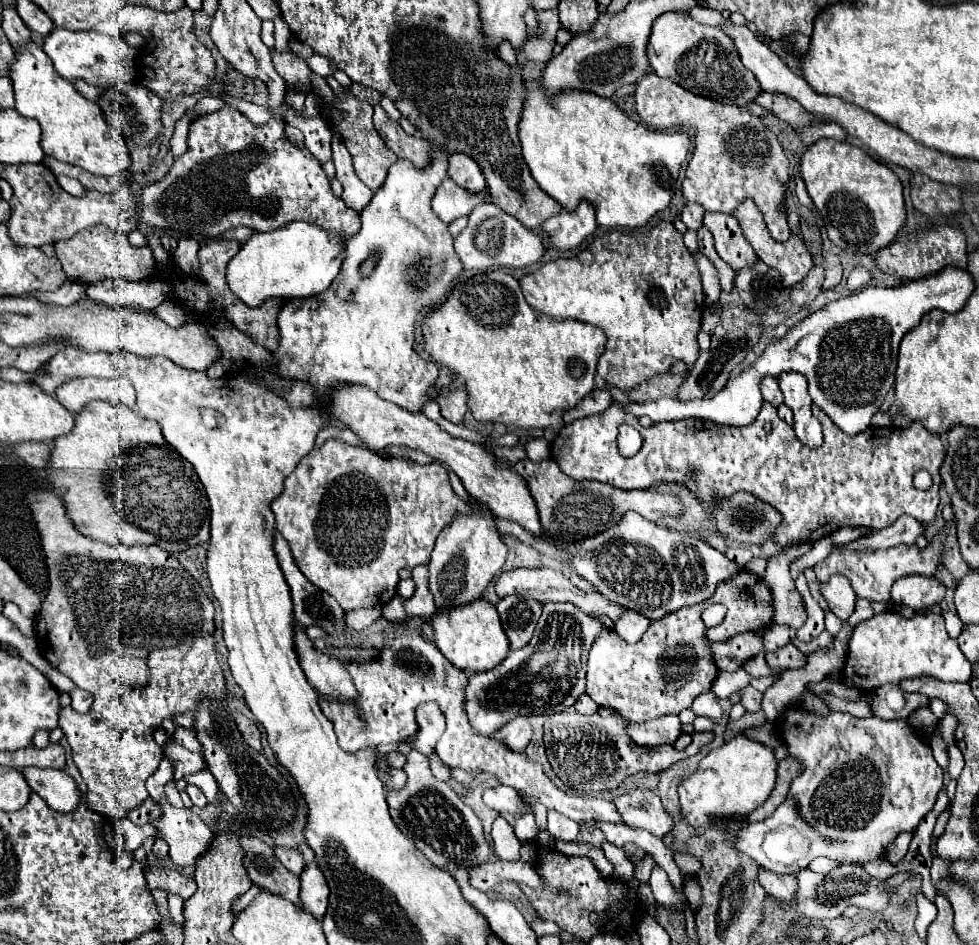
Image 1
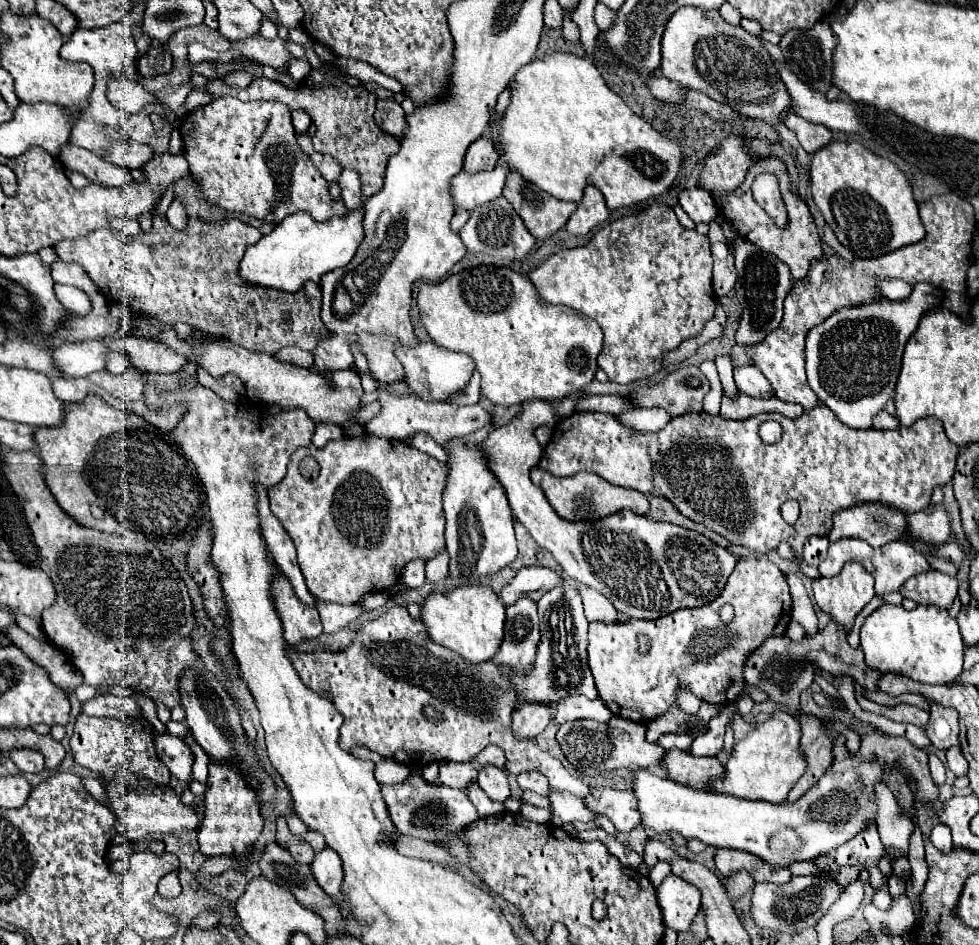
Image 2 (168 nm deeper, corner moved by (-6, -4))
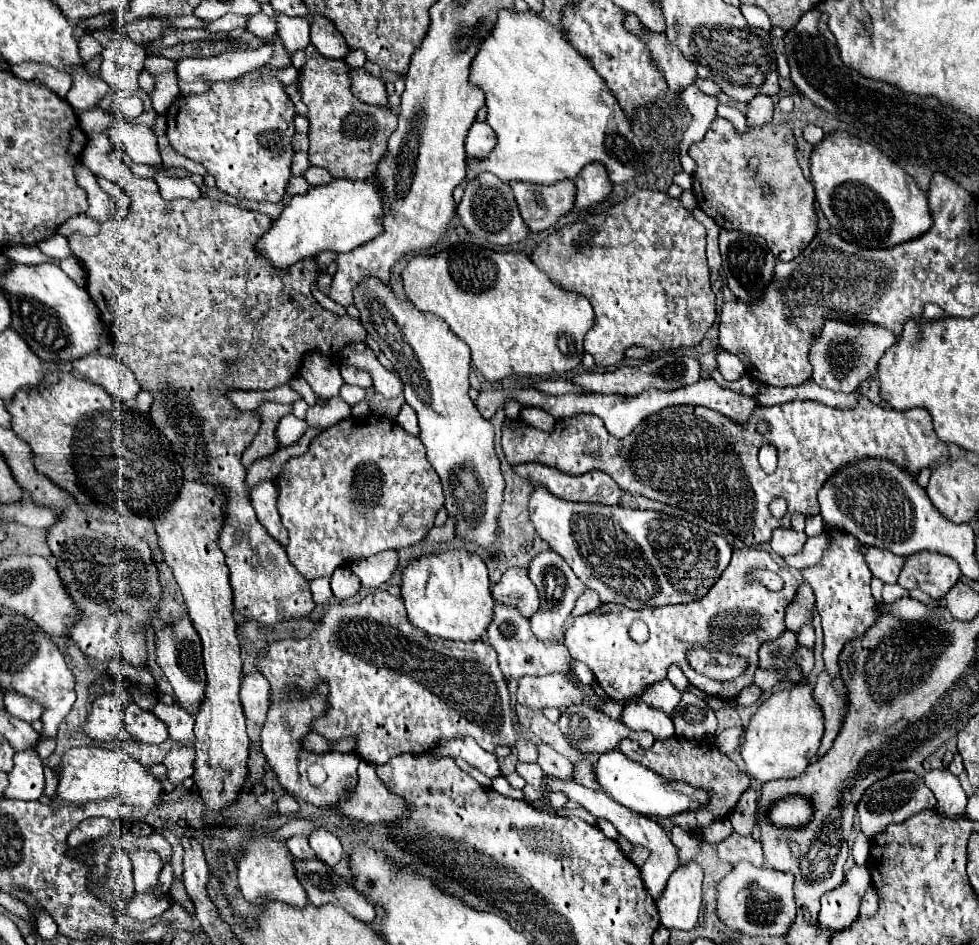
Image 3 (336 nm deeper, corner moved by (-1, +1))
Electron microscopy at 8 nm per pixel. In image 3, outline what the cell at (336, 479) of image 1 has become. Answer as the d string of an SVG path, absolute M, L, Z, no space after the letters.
M375 416L341 420L311 440L305 456L285 462L277 476L277 508L289 532L287 554L291 564L307 582L331 576L337 568L351 566L355 560L375 556L385 550L413 546L433 528L437 510L443 508L441 480L427 460L419 438L409 436L397 422Z

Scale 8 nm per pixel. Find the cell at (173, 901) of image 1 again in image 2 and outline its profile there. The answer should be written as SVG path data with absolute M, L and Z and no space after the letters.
M172 871L172 873L164 875L164 877L160 879L160 883L158 883L158 893L160 893L162 897L166 897L166 899L178 897L178 895L180 895L180 891L182 891L182 887L180 887L178 873L176 873L176 871Z

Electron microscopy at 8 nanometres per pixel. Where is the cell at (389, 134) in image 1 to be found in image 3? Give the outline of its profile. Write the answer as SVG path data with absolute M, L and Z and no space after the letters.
M365 68L359 70L349 70L349 74L353 76L353 94L363 100L365 104L375 104L375 106L389 106L389 94L385 90L385 84L371 76L369 72L365 72Z

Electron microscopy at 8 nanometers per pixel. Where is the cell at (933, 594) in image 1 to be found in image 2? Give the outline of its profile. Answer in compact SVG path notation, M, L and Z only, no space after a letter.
M928 569L926 573L910 577L900 587L900 593L922 605L938 605L950 609L958 593L958 581L936 569Z

